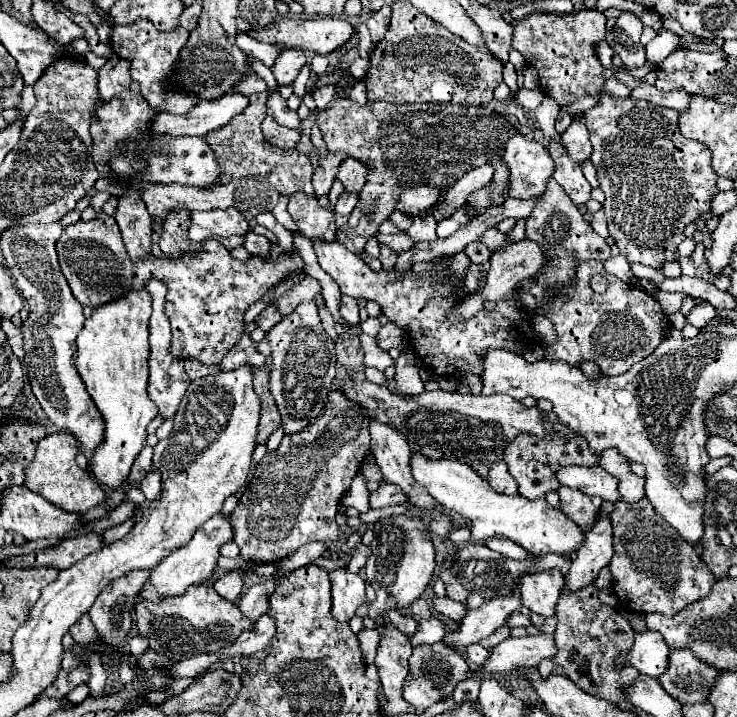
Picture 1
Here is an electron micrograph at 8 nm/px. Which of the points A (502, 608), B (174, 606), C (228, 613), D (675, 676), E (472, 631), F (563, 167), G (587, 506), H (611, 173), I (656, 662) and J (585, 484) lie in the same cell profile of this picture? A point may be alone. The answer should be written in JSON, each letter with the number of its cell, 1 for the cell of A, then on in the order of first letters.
{"A":1,"B":2,"C":2,"D":3,"E":1,"F":4,"G":5,"H":6,"I":7,"J":8}

